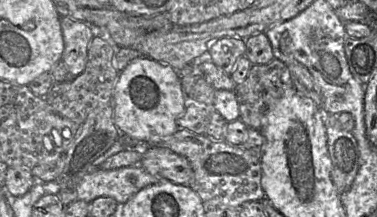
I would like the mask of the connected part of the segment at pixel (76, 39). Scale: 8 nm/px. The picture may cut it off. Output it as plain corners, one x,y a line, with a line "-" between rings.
61,17
65,49
62,60
73,77
79,76
86,67
88,48
96,36
96,30
70,17

